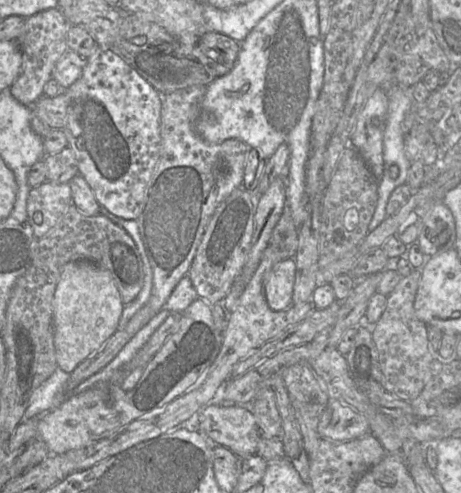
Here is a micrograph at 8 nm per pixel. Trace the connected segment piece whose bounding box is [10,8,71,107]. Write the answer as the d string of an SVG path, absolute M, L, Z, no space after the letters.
M59 8L43 10L26 18L22 32L16 39L22 55L21 70L10 87L11 94L21 104L32 107L42 97L44 86L52 78L57 61L68 50L67 33L70 26Z

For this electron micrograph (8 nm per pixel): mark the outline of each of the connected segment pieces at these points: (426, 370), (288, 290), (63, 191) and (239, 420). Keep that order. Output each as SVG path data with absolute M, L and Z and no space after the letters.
M413 269L408 276L402 277L397 286L387 296L387 306L376 324L368 324L372 332L379 364L384 377L384 389L391 395L411 402L422 392L430 373L430 366L436 355L430 351L428 341L428 326L415 315L414 302L418 290L421 269Z
M294 257L274 265L265 286L267 304L271 310L283 311L292 305L295 276L296 262Z
M45 181L31 188L27 199L27 215L35 236L41 238L56 226L72 204L69 183Z
M210 402L194 419L208 443L228 448L238 457L256 455L260 431L250 411L232 402Z

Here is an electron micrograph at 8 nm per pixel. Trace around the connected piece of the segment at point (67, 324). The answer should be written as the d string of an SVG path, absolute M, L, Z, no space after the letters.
M70 261L64 267L53 299L53 335L58 367L71 374L91 354L100 350L117 331L124 303L111 273L89 261Z

